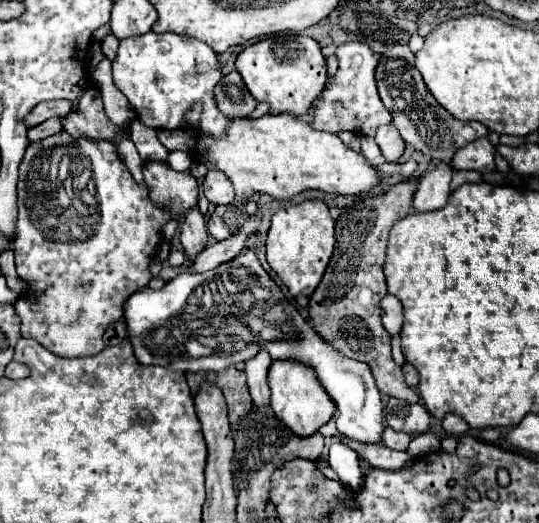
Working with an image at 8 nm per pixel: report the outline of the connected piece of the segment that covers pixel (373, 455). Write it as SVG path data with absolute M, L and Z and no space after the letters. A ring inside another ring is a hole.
M342 437L342 443L356 449L358 457L366 459L372 467L394 471L394 469L400 469L400 467L410 467L414 463L414 457L408 455L406 451L394 451L394 449L384 447L384 445L362 445L362 443L352 441L348 437Z

